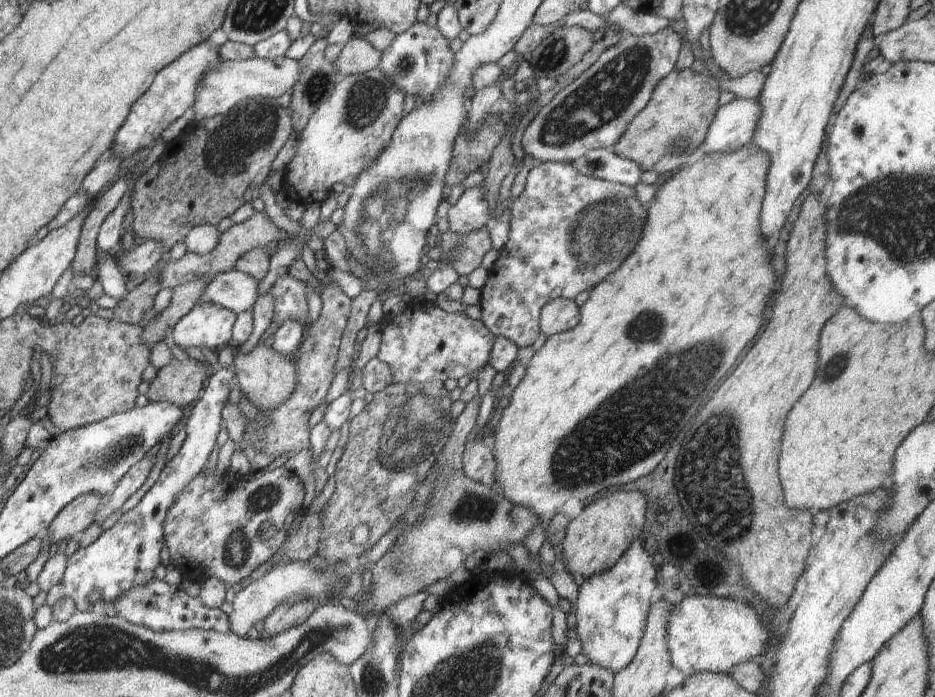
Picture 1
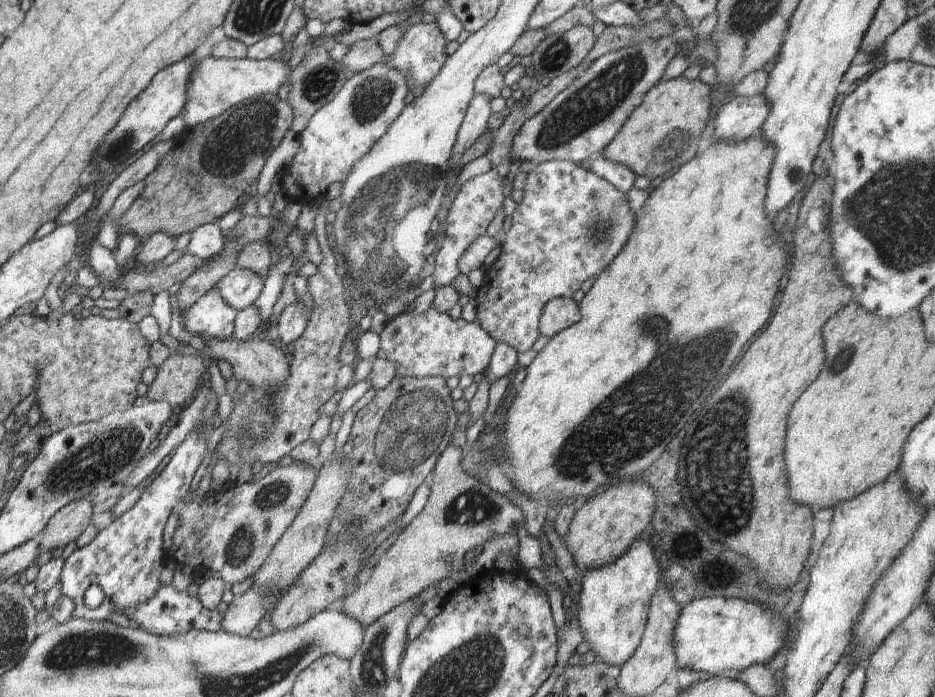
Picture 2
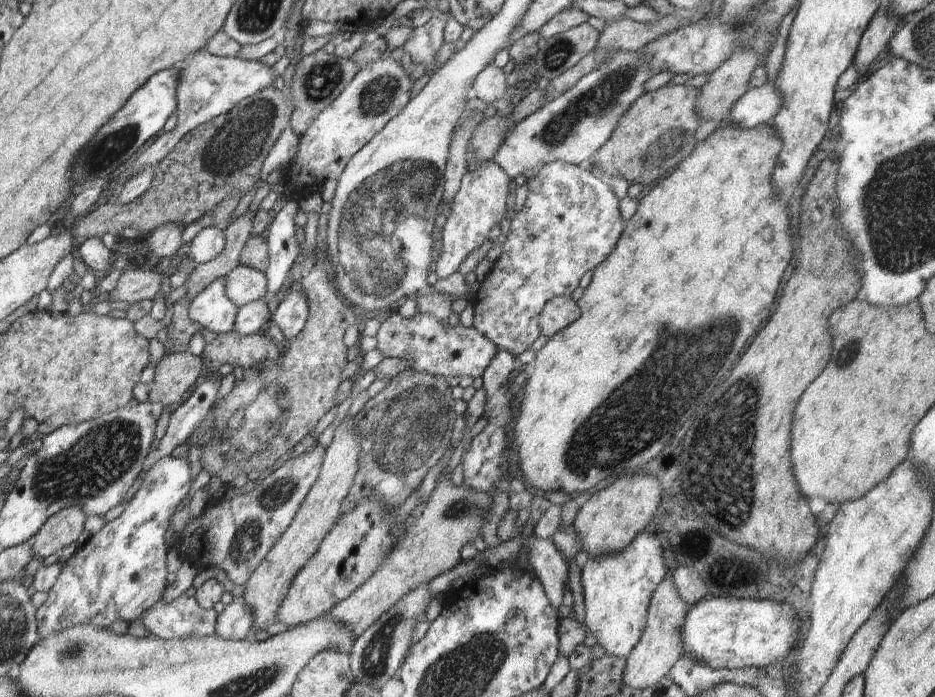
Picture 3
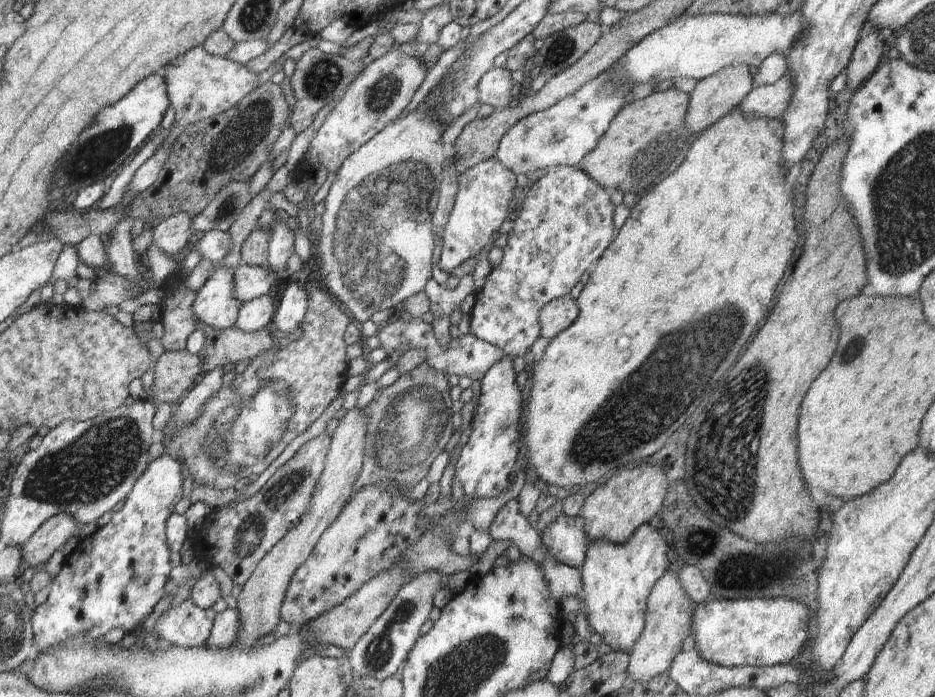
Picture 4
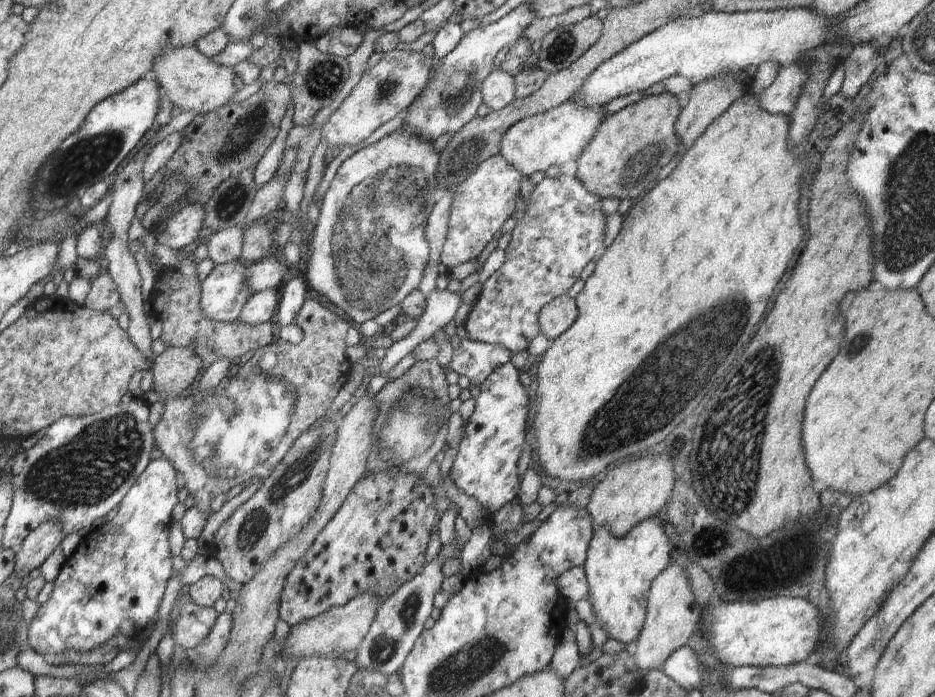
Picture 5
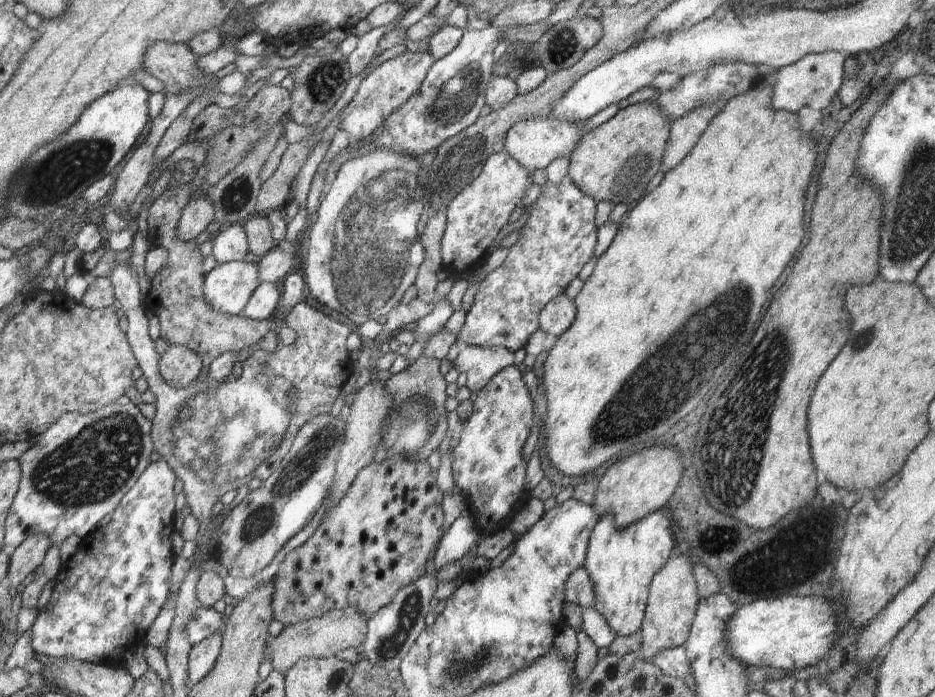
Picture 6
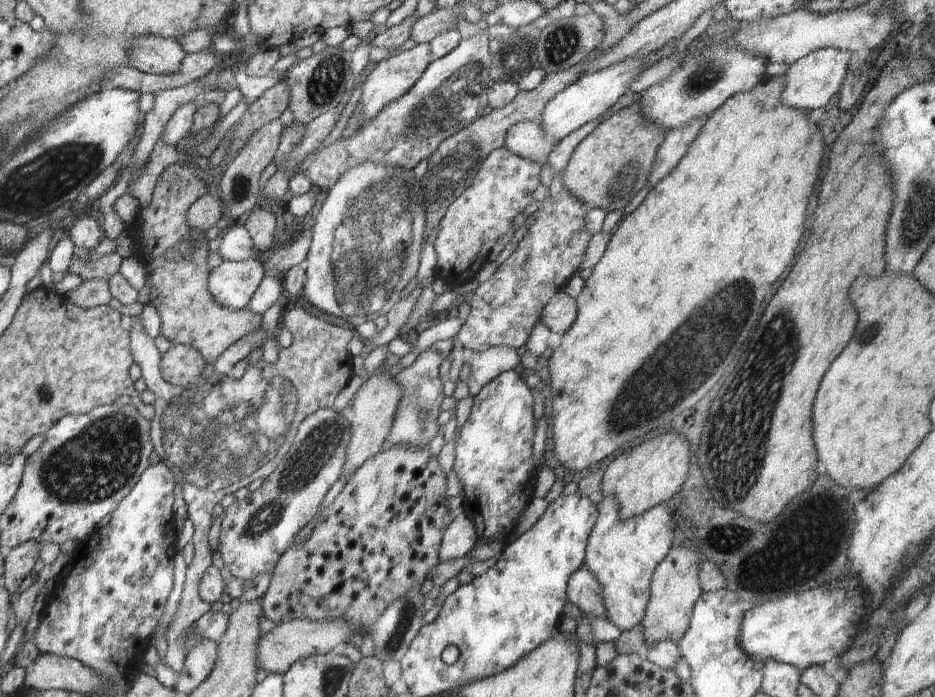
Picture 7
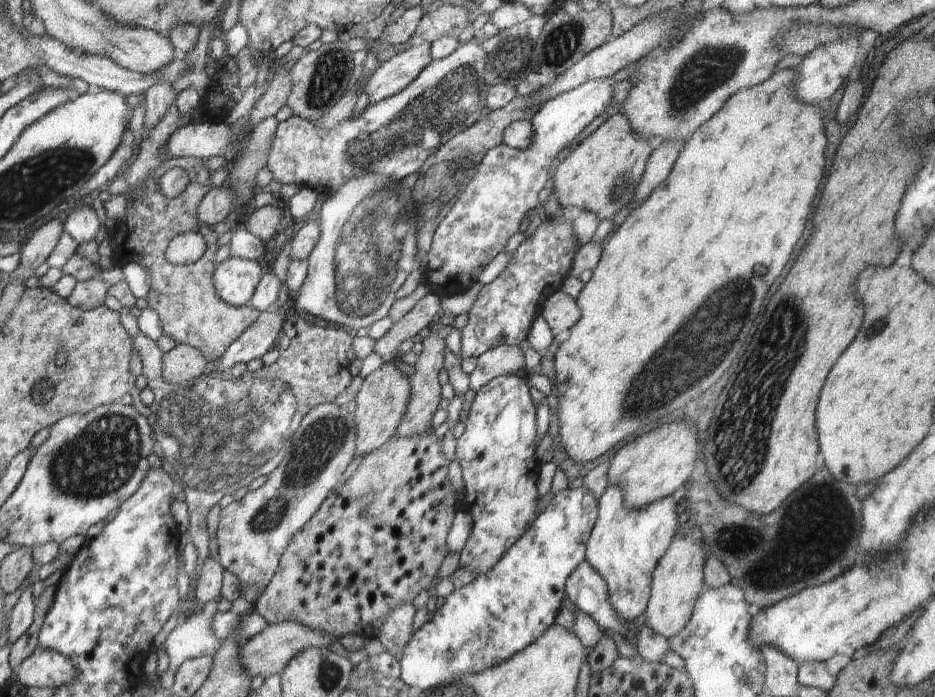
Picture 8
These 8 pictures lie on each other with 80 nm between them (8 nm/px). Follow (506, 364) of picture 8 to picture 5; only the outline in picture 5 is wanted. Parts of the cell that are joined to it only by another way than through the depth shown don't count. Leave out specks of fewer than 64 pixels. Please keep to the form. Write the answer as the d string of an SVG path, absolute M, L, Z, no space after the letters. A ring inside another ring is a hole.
M467 339L453 350L446 372L454 371L469 378L472 386L480 386L499 366L510 363L513 355L503 346Z

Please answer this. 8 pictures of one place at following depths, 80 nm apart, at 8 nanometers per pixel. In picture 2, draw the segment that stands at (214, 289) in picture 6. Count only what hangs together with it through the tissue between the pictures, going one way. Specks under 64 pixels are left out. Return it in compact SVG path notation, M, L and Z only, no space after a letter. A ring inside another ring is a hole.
M210 289L184 312L182 325L193 335L206 333L211 337L227 339L233 336L236 315L237 310L224 300L216 289Z

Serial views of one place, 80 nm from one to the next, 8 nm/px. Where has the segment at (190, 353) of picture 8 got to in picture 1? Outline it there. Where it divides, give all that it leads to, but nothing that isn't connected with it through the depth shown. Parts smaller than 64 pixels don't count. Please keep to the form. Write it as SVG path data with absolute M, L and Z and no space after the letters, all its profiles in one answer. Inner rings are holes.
M188 357L184 360L174 358L169 365L158 369L156 378L149 384L149 389L145 394L146 398L148 398L150 403L168 401L169 403L188 410L202 394L202 390L204 389L202 385L208 374L207 371L208 370L205 369L205 365L202 362L192 357Z

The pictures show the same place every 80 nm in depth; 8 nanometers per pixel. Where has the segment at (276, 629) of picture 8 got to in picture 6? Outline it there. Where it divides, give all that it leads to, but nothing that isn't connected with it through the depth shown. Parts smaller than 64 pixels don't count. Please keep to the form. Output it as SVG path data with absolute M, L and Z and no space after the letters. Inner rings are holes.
M355 607L334 609L324 616L306 619L288 626L270 644L270 662L276 670L287 671L295 662L305 658L326 658L345 648L359 648L367 637L368 618Z

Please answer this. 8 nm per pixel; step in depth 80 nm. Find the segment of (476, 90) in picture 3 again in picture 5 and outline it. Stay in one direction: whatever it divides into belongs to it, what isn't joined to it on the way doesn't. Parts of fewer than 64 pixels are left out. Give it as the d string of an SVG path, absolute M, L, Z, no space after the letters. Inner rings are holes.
M495 68L483 82L481 93L486 106L494 111L502 110L515 98L515 80L513 76Z

